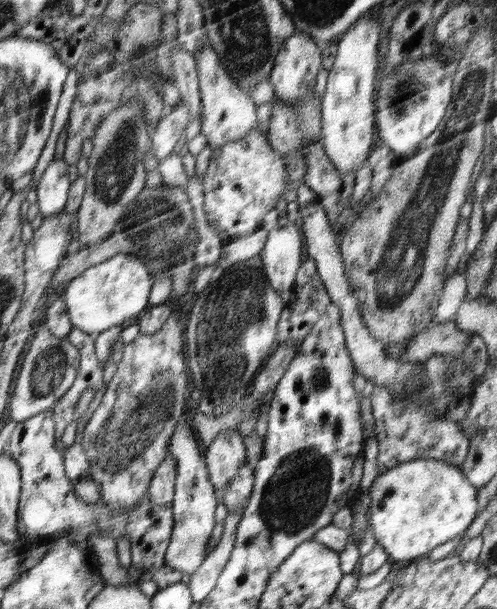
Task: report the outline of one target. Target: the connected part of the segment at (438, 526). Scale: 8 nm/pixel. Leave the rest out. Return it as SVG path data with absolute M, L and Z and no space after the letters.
M413 460L379 474L368 489L371 496L369 521L375 541L388 553L389 561L415 561L428 554L438 545L453 539L465 531L474 520L480 508L477 496L479 490L463 476L460 468L436 460Z

